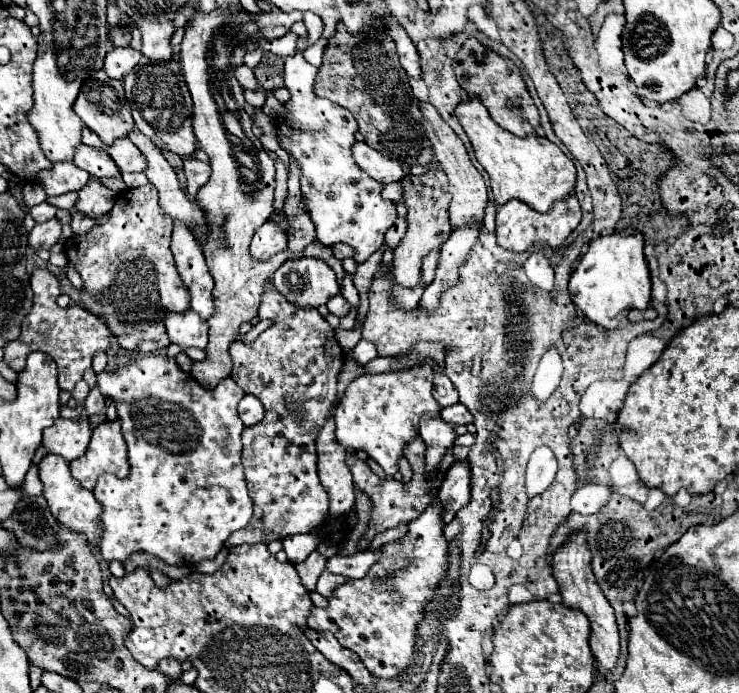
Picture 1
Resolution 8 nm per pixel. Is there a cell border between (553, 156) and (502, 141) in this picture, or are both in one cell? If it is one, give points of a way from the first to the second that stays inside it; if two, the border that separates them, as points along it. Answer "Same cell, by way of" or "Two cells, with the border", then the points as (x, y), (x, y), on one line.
Same cell, by way of (526, 157)

